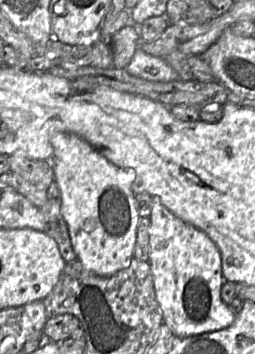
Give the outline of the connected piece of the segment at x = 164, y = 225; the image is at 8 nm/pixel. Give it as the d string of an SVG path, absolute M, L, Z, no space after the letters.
M159 197L152 199L149 264L163 323L181 338L231 326L236 316L221 298L224 277L218 247L202 230L174 215Z

